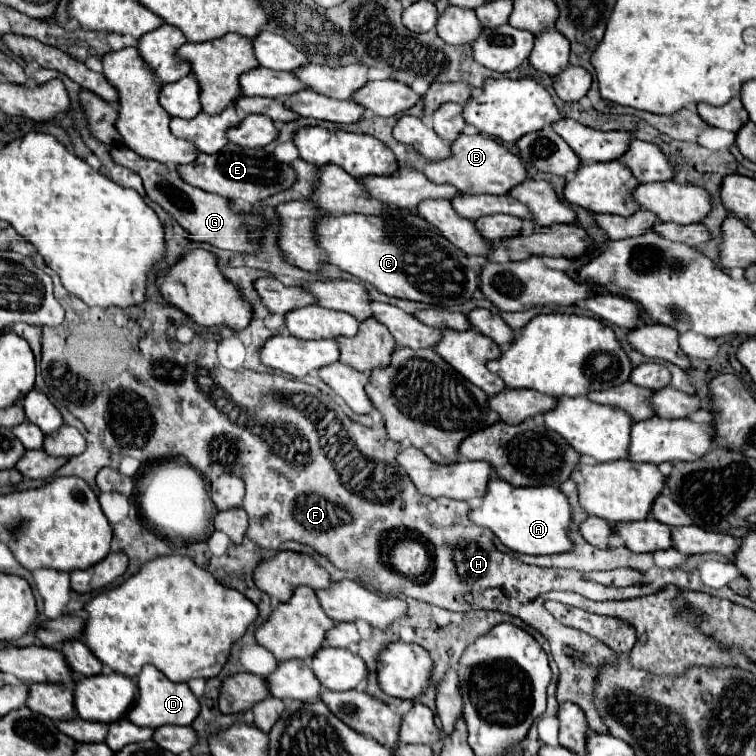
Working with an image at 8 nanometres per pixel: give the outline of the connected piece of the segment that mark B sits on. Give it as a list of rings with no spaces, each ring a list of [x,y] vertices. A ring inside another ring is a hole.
[[[460,135],[458,141],[452,143],[452,157],[448,157],[448,161],[436,161],[428,165],[426,161],[420,161],[416,153],[408,153],[408,159],[410,159],[408,165],[412,165],[414,169],[424,169],[430,181],[452,183],[466,195],[480,195],[480,193],[506,195],[510,193],[510,189],[530,179],[522,159],[512,151],[508,151],[504,145],[500,145],[496,139],[486,135]]]

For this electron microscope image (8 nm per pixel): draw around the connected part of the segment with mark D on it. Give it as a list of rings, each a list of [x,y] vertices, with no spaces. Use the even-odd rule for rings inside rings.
[[[144,665],[138,675],[138,699],[128,711],[128,719],[138,727],[160,727],[160,725],[190,725],[200,711],[200,703],[186,683],[172,683],[154,665]]]

